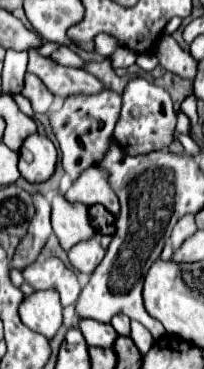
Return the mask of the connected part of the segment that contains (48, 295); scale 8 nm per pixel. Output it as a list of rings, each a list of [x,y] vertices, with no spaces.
[[[35,291],[31,297],[25,297],[19,307],[19,315],[29,329],[47,339],[53,339],[63,325],[63,307],[57,291]]]

